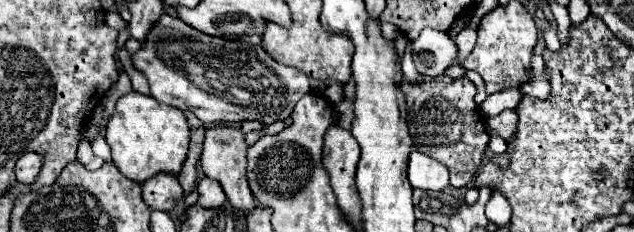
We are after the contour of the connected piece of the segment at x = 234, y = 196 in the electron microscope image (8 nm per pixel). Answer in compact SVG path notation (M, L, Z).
M210 127L206 129L206 139L204 139L204 151L200 159L202 171L218 181L234 209L240 209L244 215L256 209L256 201L250 193L250 187L246 185L246 143L244 143L244 133L228 127Z

